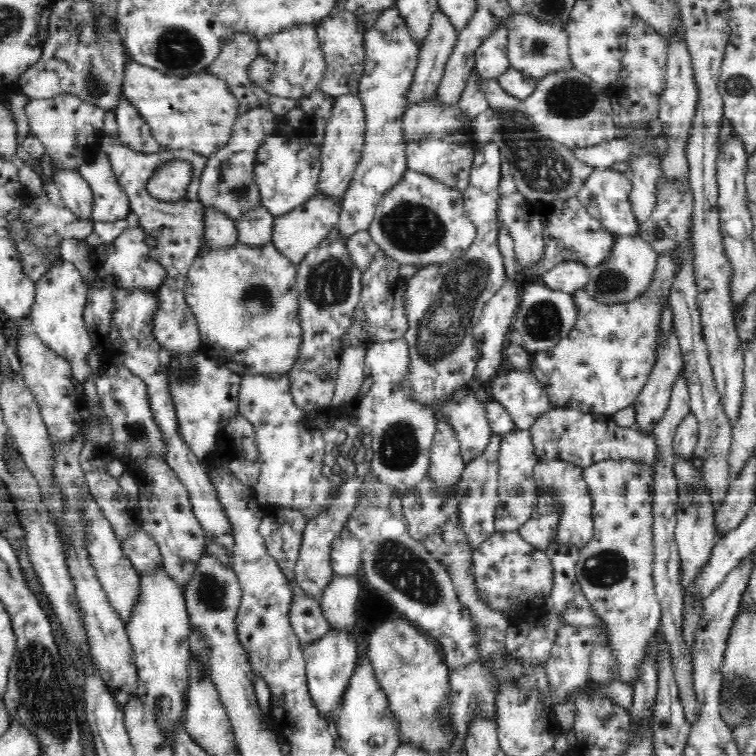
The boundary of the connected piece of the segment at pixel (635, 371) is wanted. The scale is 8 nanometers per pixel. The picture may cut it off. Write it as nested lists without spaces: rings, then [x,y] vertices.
[[[675,254],[659,256],[650,290],[630,302],[604,304],[593,299],[584,289],[573,294],[577,314],[575,328],[549,351],[535,353],[531,364],[531,370],[540,385],[544,386],[552,407],[580,410],[590,414],[614,414],[637,401],[657,361],[661,317],[664,314],[664,306],[670,302],[671,290],[681,270],[682,260],[683,258],[677,258]]]

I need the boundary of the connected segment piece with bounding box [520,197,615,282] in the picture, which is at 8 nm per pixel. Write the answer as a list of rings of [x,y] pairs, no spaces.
[[[575,198],[564,201],[552,201],[539,211],[543,224],[543,237],[546,243],[545,256],[540,263],[529,270],[520,269],[520,279],[524,282],[538,280],[547,270],[565,261],[575,261],[584,264],[588,269],[594,269],[608,262],[615,246],[614,234],[592,218],[582,203]]]

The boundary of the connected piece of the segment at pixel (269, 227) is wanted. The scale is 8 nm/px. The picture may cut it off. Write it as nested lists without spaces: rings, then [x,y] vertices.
[[[260,204],[253,209],[244,210],[237,221],[237,238],[241,243],[250,243],[251,246],[264,246],[270,243],[275,218],[268,209]]]

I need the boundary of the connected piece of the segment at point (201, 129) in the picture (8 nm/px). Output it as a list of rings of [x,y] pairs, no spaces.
[[[129,58],[122,82],[123,96],[140,113],[155,142],[179,153],[181,150],[210,157],[231,140],[232,126],[240,114],[240,102],[218,75],[204,72],[178,78],[134,63]]]

